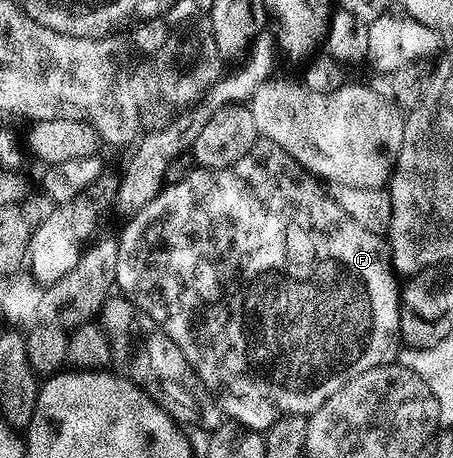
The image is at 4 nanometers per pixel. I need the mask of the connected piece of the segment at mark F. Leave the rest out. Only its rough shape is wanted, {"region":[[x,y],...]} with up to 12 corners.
{"region":[[260,139],[115,285],[244,430],[401,352],[378,233]]}

